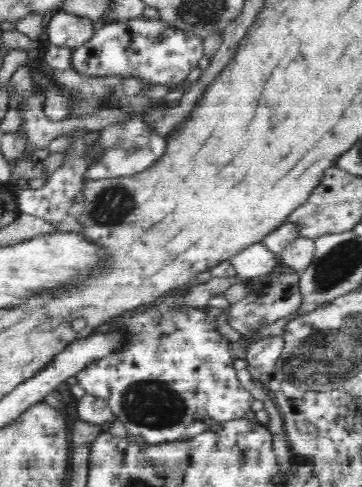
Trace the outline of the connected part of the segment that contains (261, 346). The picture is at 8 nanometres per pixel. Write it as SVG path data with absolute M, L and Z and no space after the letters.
M282 336L259 338L257 342L247 344L248 367L245 371L250 374L254 382L265 387L271 380L275 379L274 364L281 356L283 344Z

